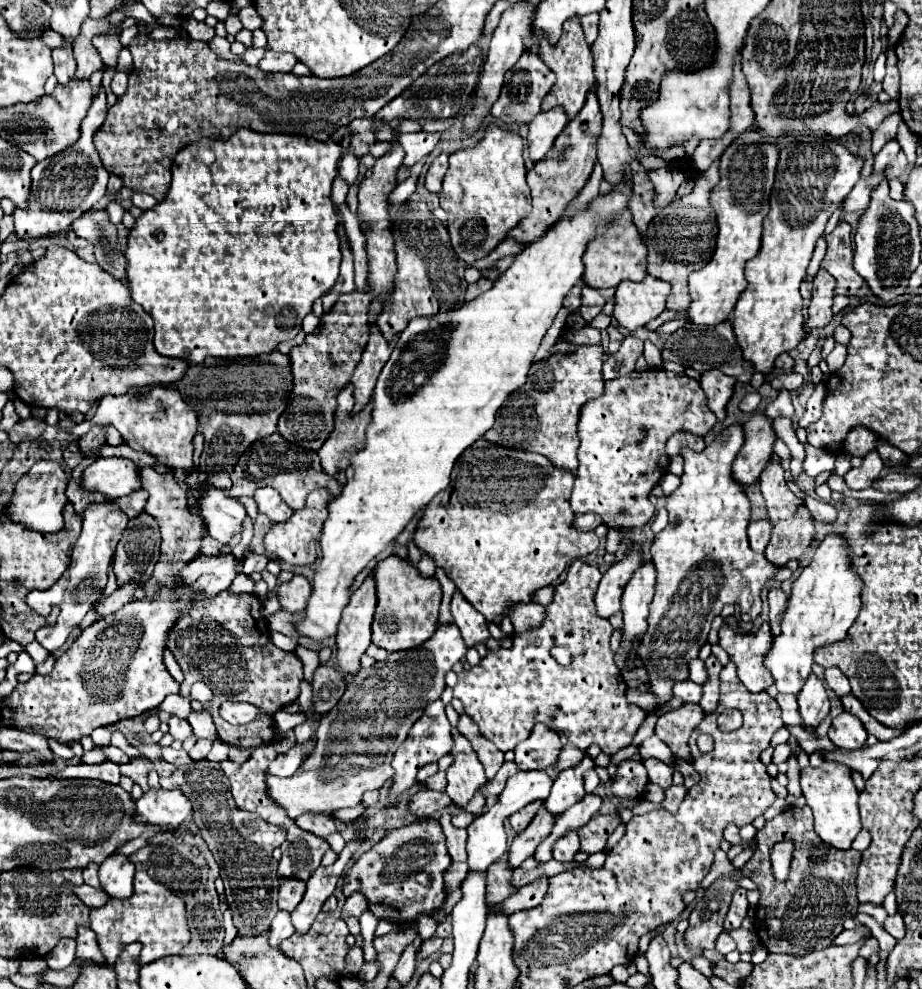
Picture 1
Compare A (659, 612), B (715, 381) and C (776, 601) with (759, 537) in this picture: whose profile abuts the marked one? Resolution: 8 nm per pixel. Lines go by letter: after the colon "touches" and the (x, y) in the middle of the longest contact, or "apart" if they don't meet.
A: touches (749, 543)
B: apart
C: apart

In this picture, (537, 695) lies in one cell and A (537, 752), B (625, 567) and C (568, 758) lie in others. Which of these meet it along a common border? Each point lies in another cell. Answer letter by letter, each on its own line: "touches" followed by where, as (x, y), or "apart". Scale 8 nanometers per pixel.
A: touches (531, 732)
B: touches (595, 603)
C: touches (575, 745)

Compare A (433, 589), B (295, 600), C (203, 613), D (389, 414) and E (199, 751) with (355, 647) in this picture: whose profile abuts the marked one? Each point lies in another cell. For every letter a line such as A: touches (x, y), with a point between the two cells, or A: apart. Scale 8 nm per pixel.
A: touches (375, 607)
B: apart
C: apart
D: touches (341, 614)
E: apart

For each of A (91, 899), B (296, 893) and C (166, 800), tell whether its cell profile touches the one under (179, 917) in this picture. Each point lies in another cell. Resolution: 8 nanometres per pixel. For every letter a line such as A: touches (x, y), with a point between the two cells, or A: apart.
A: touches (100, 906)
B: apart
C: apart

